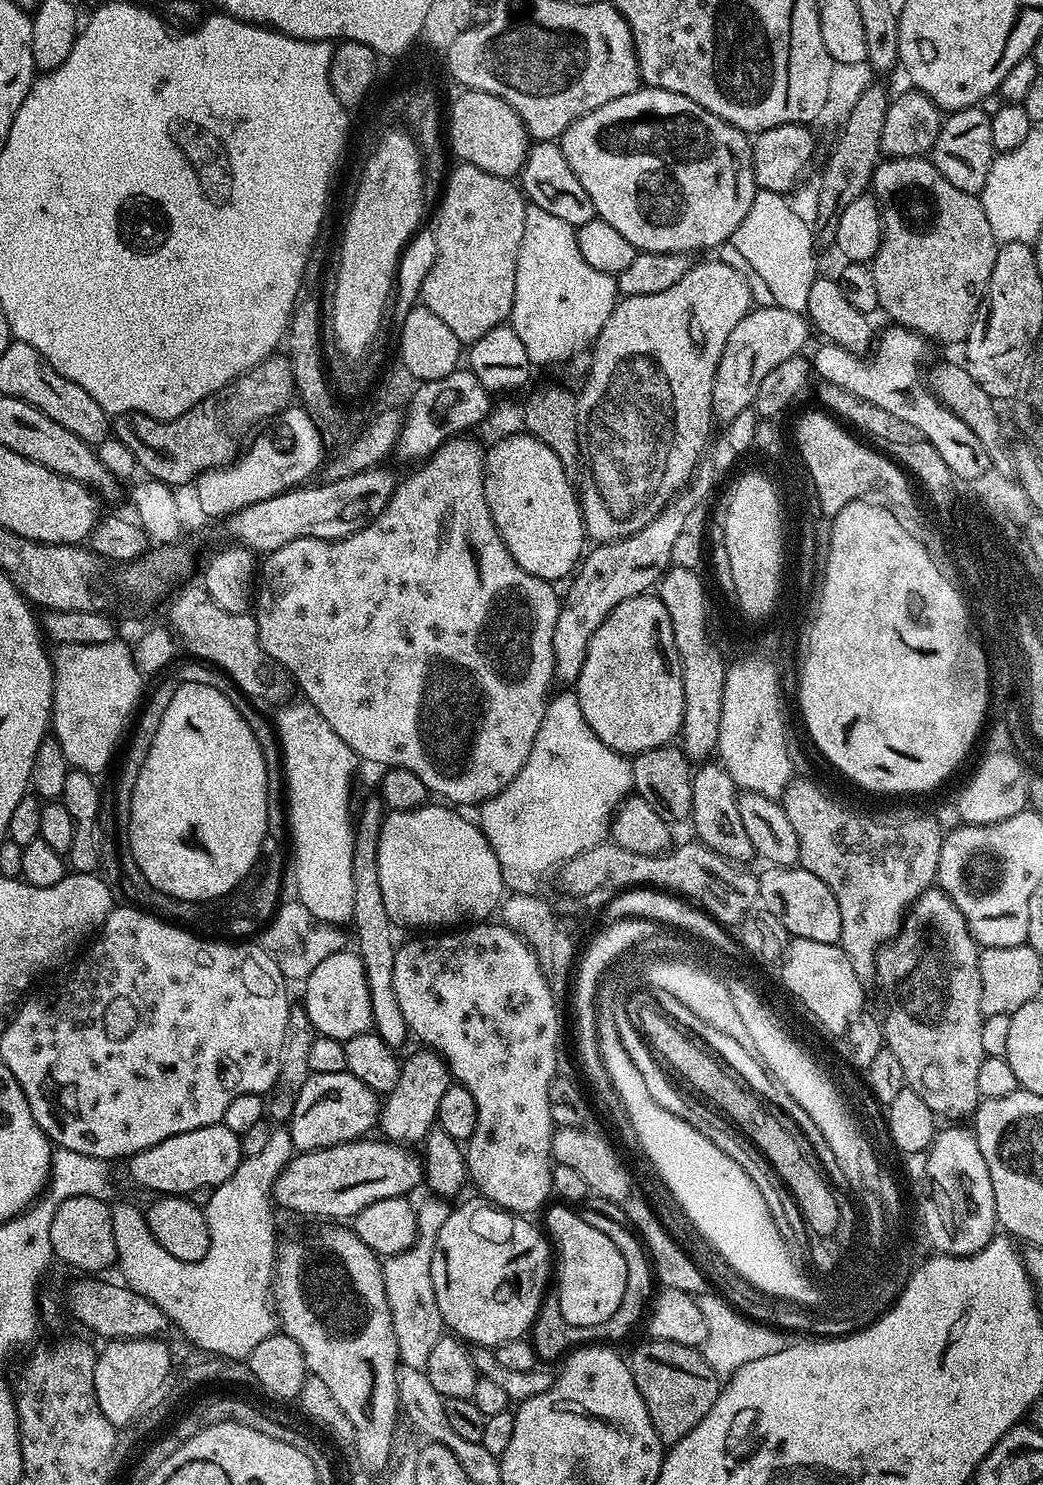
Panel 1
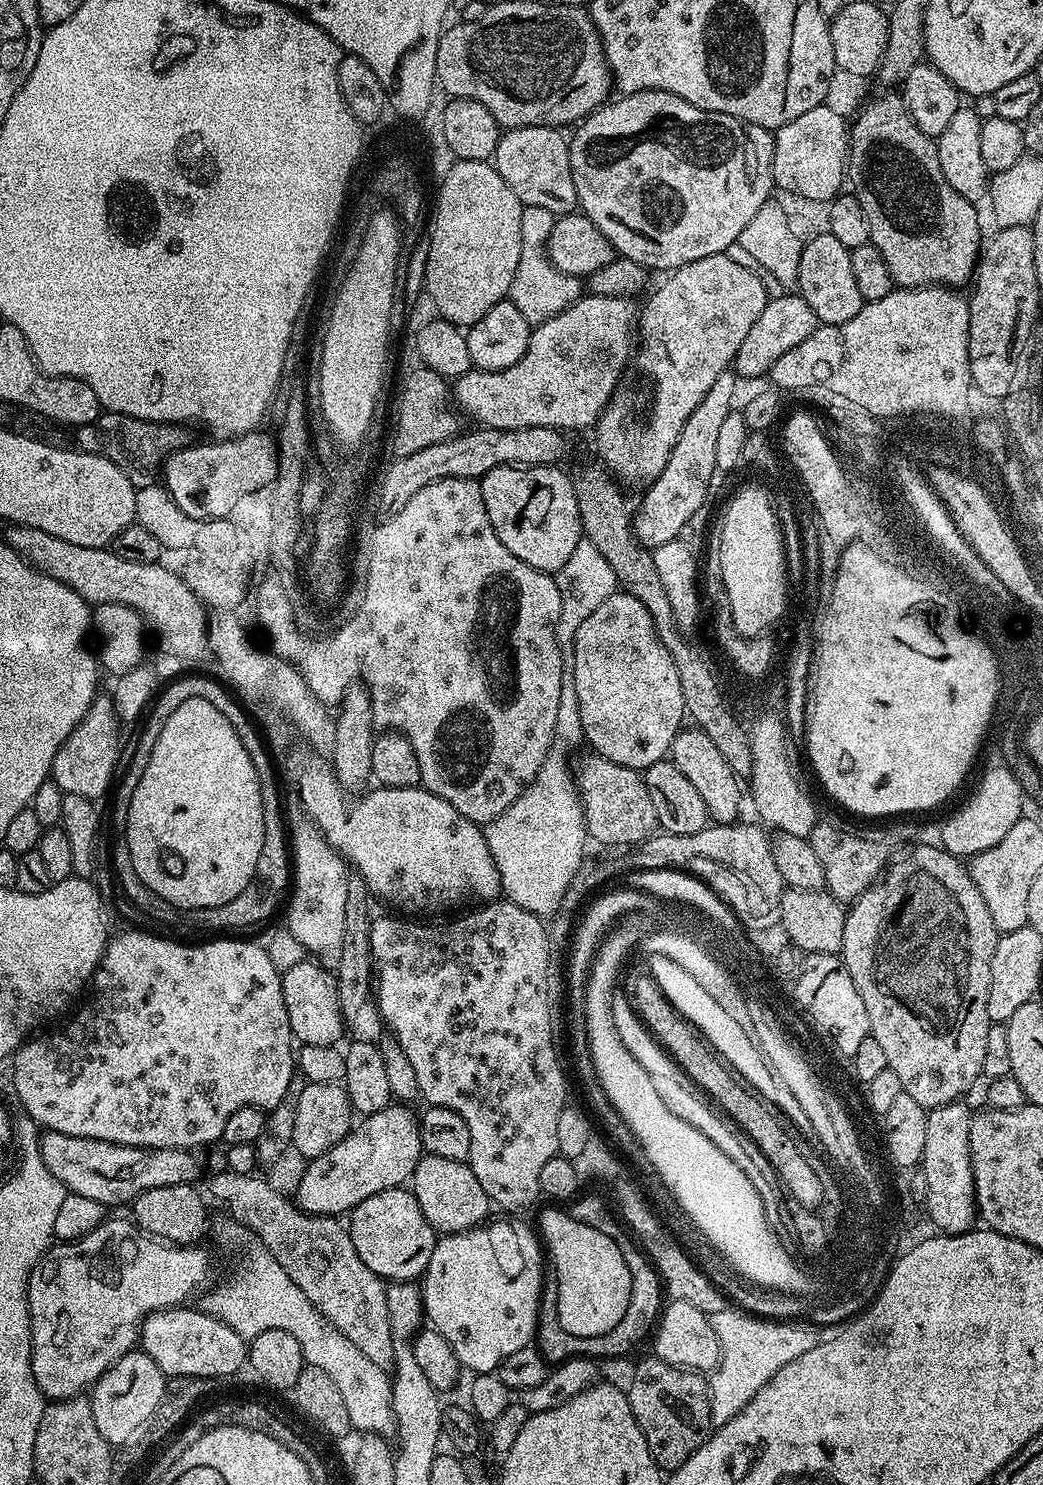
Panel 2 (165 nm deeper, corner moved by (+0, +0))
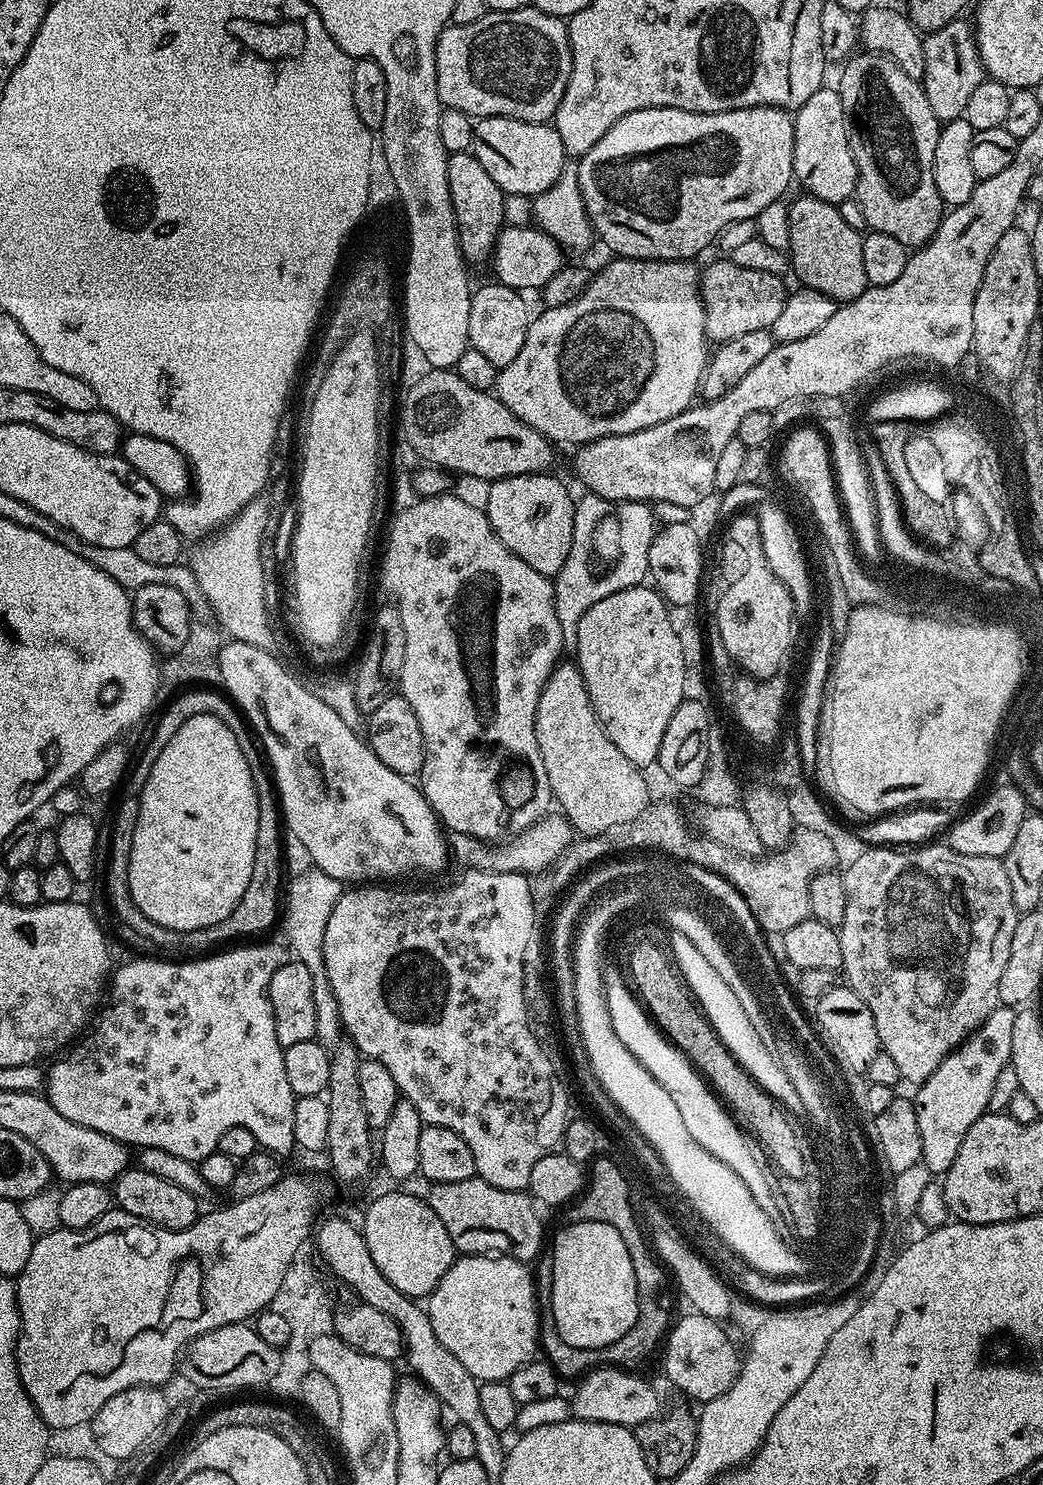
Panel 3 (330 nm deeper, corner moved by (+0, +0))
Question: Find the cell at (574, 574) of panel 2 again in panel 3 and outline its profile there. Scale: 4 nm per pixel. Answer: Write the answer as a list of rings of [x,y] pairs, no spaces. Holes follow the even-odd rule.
[[[587,493],[584,496],[585,497],[581,501],[579,499],[576,504],[574,534],[572,535],[570,554],[567,555],[566,562],[563,563],[562,570],[560,570],[553,579],[553,588],[555,590],[555,613],[558,615],[559,625],[562,626],[563,640],[566,644],[570,644],[575,641],[578,622],[581,620],[582,614],[584,614],[590,606],[598,601],[601,601],[604,597],[609,597],[610,594],[617,593],[618,590],[637,587],[645,581],[648,573],[650,542],[653,541],[656,533],[655,513],[645,501],[608,500],[592,493]]]

